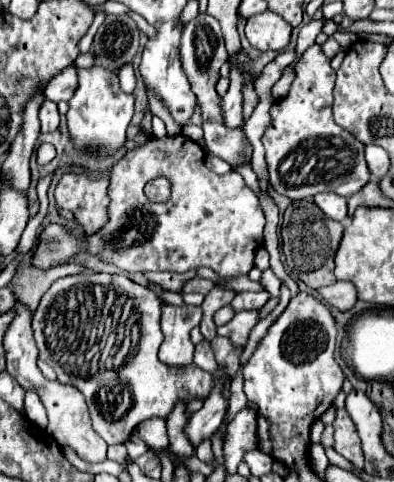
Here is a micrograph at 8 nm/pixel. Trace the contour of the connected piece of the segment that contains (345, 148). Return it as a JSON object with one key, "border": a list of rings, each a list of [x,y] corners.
{"border":[[[319,45],[309,47],[295,65],[295,79],[289,93],[275,101],[269,111],[269,125],[261,137],[269,165],[271,187],[295,199],[311,199],[321,191],[351,197],[371,177],[365,163],[365,147],[349,131],[339,127],[331,115],[335,71]]]}

